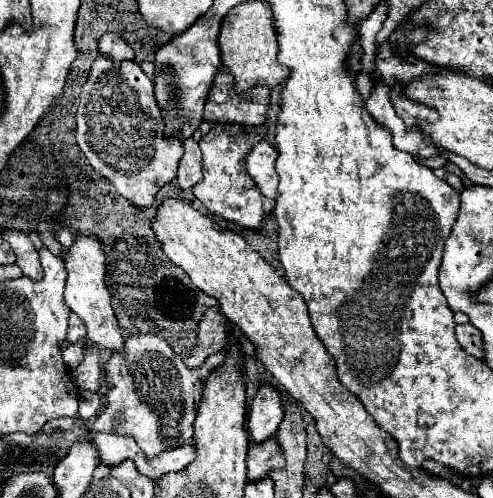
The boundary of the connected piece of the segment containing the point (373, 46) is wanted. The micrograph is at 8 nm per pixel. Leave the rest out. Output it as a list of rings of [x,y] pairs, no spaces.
[[[385,1],[377,3],[373,11],[357,23],[359,33],[361,33],[361,47],[365,53],[365,57],[361,57],[361,71],[365,73],[373,71],[373,59],[377,57],[377,51],[379,51],[375,35],[379,33],[383,23],[385,23]]]

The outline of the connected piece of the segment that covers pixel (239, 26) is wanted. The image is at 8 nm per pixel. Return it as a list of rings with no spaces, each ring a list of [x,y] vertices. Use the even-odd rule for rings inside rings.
[[[245,1],[235,9],[231,9],[221,23],[221,33],[219,33],[221,61],[223,67],[233,75],[237,93],[247,93],[247,89],[251,89],[253,85],[275,87],[289,77],[289,69],[277,63],[277,41],[269,13],[271,11],[265,3]]]

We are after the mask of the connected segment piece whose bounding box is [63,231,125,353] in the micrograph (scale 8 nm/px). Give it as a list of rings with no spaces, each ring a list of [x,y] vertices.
[[[77,231],[77,239],[73,243],[73,249],[65,255],[65,267],[67,267],[67,285],[65,285],[65,303],[75,311],[83,323],[87,325],[87,339],[97,345],[99,351],[109,353],[123,353],[125,339],[119,329],[117,315],[111,307],[111,295],[105,285],[105,255],[101,251],[101,245],[91,237]]]

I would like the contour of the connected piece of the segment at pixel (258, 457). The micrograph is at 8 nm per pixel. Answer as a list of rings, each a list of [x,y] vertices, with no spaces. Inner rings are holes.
[[[269,437],[265,443],[259,443],[257,447],[251,447],[247,459],[249,459],[247,473],[249,473],[249,479],[253,479],[253,481],[257,481],[257,479],[265,477],[269,471],[281,469],[281,465],[285,465],[285,457],[281,457],[281,449],[279,449],[275,437]]]

